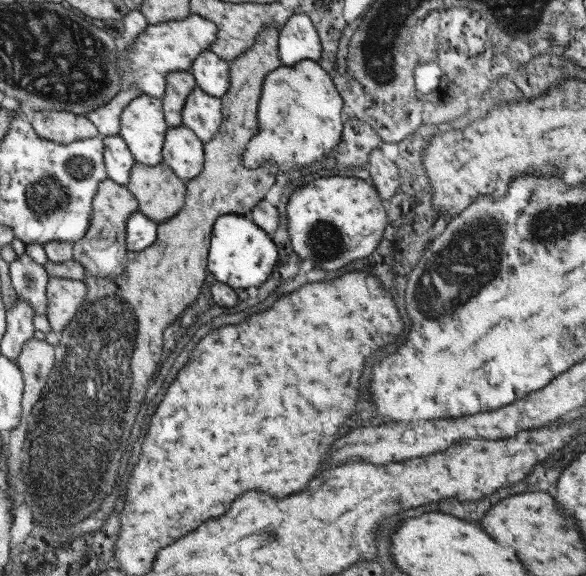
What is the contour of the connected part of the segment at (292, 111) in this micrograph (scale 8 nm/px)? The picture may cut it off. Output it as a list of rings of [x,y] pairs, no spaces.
[[[301,60],[294,66],[280,66],[266,75],[257,110],[258,132],[244,149],[244,166],[260,168],[264,162],[272,160],[278,168],[288,166],[292,170],[302,170],[316,162],[322,162],[342,138],[343,100],[335,81],[317,61]]]

